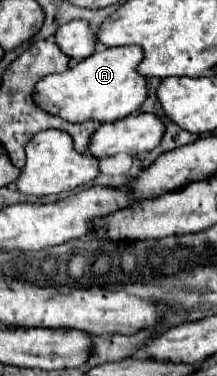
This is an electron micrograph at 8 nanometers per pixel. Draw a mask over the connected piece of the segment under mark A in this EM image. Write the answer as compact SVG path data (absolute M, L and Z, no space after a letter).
M103 48L63 74L45 76L35 88L35 98L47 112L59 114L69 122L89 118L95 122L115 122L137 112L147 98L147 80L137 72L137 64L141 64L141 48Z

